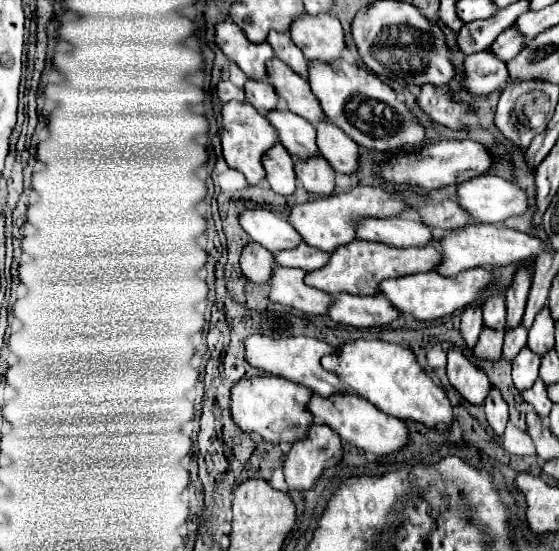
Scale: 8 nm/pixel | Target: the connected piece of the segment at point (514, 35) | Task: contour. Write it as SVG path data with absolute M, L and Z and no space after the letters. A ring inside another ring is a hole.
M510 27L504 33L500 33L500 37L496 37L496 41L492 43L490 49L500 59L510 61L510 59L514 59L522 51L524 45L526 45L526 37L520 33L520 29L518 27Z

